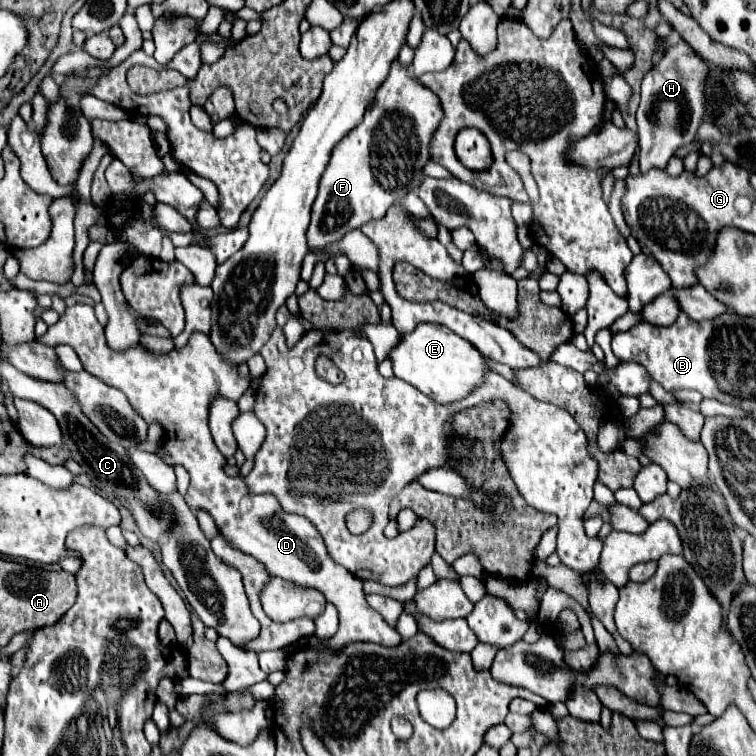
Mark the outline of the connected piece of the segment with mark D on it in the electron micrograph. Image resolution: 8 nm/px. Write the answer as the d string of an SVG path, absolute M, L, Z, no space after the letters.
M76 304L66 308L60 320L50 326L48 332L38 340L46 346L72 346L86 372L100 378L108 386L120 388L146 424L162 426L162 462L172 468L180 464L190 474L186 504L194 510L206 510L234 548L256 558L272 576L284 578L298 586L320 590L326 600L338 608L340 628L330 640L300 640L300 644L310 644L316 648L342 648L348 642L362 640L392 648L404 642L404 638L392 626L388 626L376 610L368 606L364 600L362 580L350 574L344 566L330 562L322 536L318 530L314 530L310 520L284 512L272 494L248 492L244 480L230 478L224 472L226 458L216 448L208 426L210 404L216 398L238 402L250 388L250 376L242 378L238 374L238 366L226 362L226 358L216 352L206 334L192 334L184 348L160 354L160 360L152 360L152 352L148 352L142 344L130 346L126 350L112 350L106 344L104 328L96 320L94 308L88 304Z

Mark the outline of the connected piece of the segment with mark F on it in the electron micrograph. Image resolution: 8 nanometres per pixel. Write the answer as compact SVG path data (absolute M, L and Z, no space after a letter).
M392 62L390 74L378 88L362 124L334 148L312 206L312 220L306 232L308 252L322 250L332 242L342 240L348 230L384 218L396 200L402 200L416 188L424 178L422 166L430 160L426 150L430 134L434 134L440 120L442 108L438 106L438 96L424 86L418 86L416 78L408 76L404 66Z

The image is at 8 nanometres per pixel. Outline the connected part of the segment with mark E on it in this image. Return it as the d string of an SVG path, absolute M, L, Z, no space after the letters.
M422 324L414 334L404 336L390 358L394 362L394 376L412 384L436 404L452 404L466 398L472 390L482 386L484 376L490 372L486 358L468 340L446 330L446 326L434 324Z

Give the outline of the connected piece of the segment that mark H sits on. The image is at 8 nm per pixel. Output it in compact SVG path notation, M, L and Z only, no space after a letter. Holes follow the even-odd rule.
M686 42L670 46L658 66L654 66L642 80L642 102L638 108L638 118L648 118L644 124L638 124L640 136L640 172L652 168L664 168L666 162L680 146L688 146L696 138L700 126L700 116L706 108L704 84L708 66L698 58ZM668 118L668 120L664 120Z

